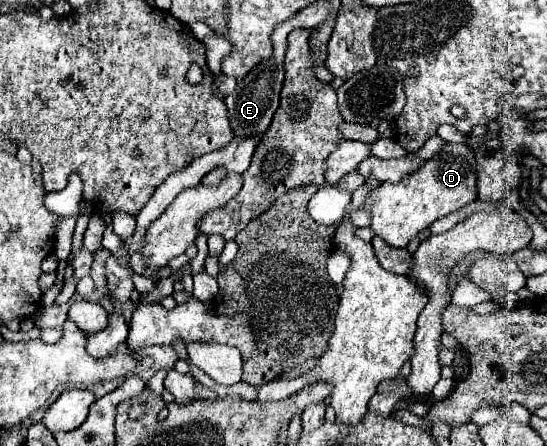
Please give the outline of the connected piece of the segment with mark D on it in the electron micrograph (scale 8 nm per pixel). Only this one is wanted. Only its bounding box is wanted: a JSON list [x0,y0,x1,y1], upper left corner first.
[365,144,475,248]

